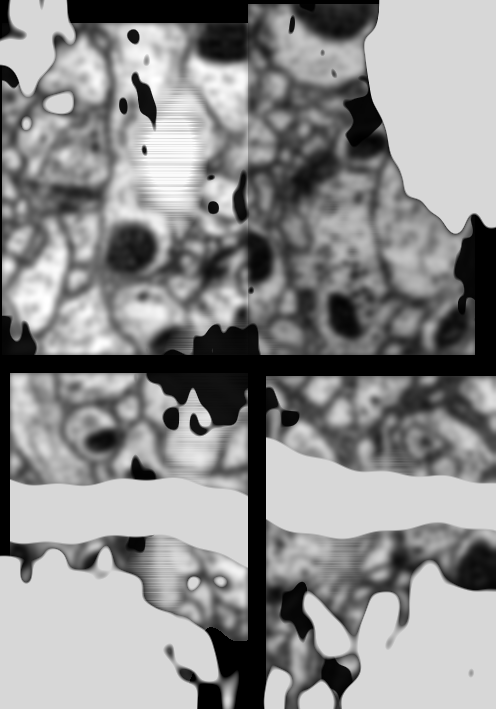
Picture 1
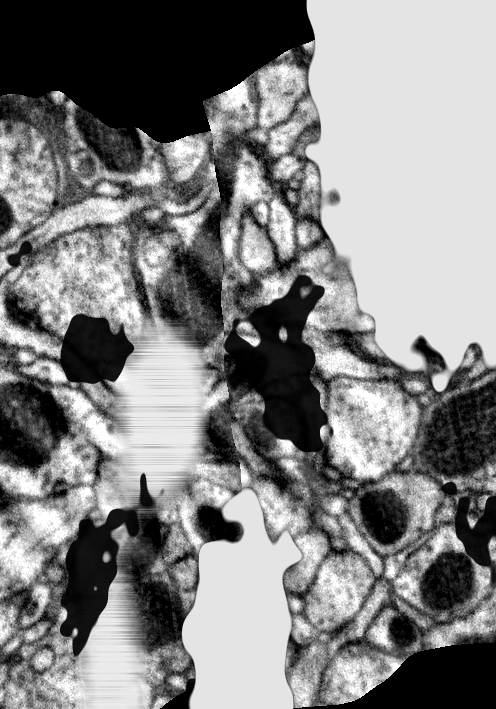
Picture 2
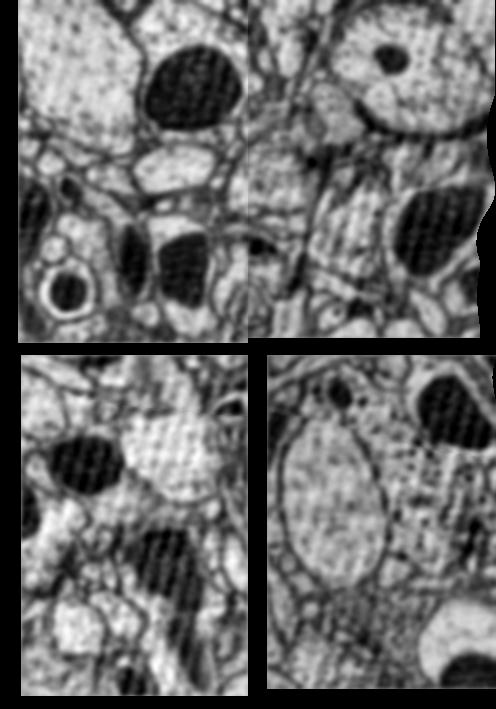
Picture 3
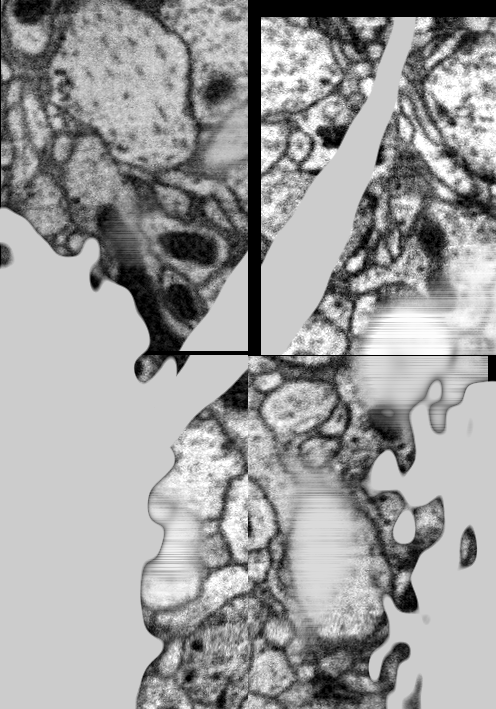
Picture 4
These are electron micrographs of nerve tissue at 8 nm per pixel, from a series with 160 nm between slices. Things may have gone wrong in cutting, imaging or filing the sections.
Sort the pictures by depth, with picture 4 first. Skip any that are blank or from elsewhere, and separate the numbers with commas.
4, 1, 3, 2

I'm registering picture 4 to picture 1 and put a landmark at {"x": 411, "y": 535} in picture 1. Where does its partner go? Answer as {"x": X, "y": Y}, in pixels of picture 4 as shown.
{"x": 350, "y": 321}

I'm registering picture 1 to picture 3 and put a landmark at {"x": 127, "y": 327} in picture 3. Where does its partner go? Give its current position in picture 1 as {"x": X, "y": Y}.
{"x": 54, "y": 465}

